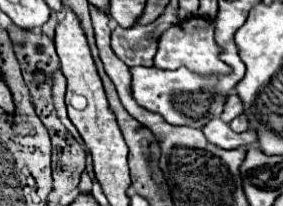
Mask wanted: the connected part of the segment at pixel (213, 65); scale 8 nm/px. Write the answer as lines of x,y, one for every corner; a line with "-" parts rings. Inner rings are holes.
190,17
178,25
172,25
166,33
162,33
160,43
158,43
158,53
154,57
154,67
158,69
178,69
180,65
188,67
194,73
200,75
224,75
230,71
226,63
220,61
220,47
214,41
214,23
210,19
202,17
-
194,25
212,25
208,29
194,29

